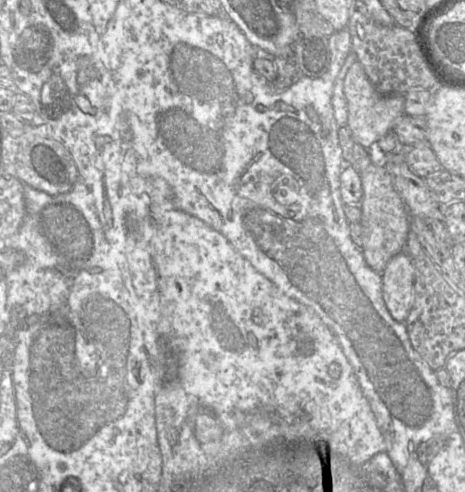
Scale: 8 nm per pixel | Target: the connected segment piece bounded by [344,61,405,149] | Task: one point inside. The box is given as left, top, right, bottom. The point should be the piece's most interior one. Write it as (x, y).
(371, 116)

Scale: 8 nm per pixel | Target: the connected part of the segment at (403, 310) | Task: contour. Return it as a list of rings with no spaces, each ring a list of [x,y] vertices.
[[[404,251],[395,255],[387,263],[381,277],[385,305],[394,320],[404,323],[413,302],[413,259]]]

